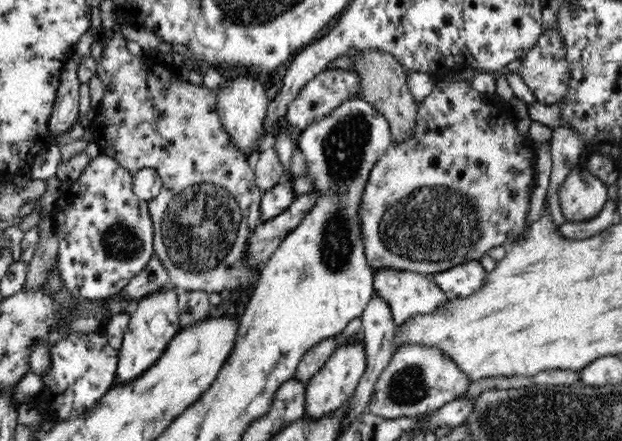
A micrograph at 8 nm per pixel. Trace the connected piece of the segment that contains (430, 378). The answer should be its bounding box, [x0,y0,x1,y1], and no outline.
[367,344,470,419]

